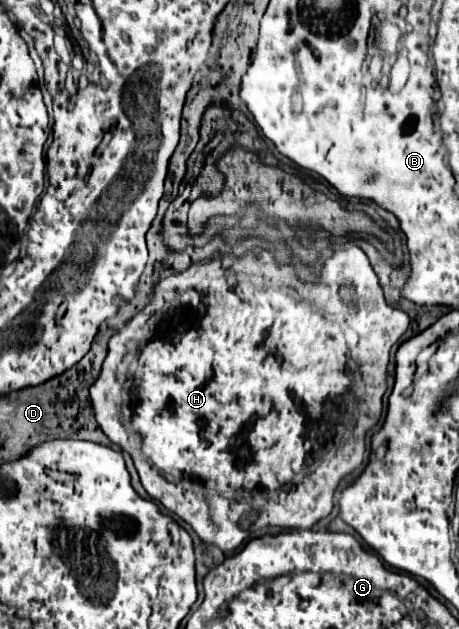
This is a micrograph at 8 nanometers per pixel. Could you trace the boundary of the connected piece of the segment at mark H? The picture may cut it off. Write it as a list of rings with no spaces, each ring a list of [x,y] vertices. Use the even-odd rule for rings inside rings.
[[[359,247],[335,251],[331,263],[327,259],[317,283],[300,281],[291,266],[279,266],[273,261],[273,255],[269,251],[259,251],[259,255],[249,253],[243,259],[223,257],[221,261],[203,261],[199,265],[193,265],[185,273],[175,273],[167,279],[161,279],[155,285],[155,295],[149,299],[145,309],[139,311],[115,337],[111,337],[109,355],[103,362],[95,385],[89,388],[91,403],[95,407],[97,421],[103,433],[112,443],[121,445],[131,455],[145,491],[169,511],[177,513],[185,523],[189,523],[203,543],[217,545],[223,551],[235,551],[245,539],[253,537],[251,533],[263,527],[311,529],[319,519],[331,513],[333,493],[339,481],[363,462],[366,451],[365,433],[379,421],[382,412],[382,399],[387,389],[389,351],[407,331],[407,327],[407,313],[387,305],[379,279],[367,255]],[[215,493],[229,499],[227,507],[209,507],[205,495]]]

